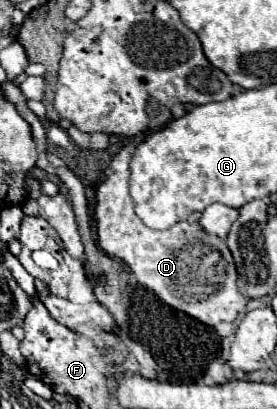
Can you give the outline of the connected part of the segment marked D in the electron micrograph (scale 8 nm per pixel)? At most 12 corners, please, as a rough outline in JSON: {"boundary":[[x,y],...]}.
{"boundary":[[130,152],[96,190],[100,248],[206,326],[246,306],[224,240],[150,230],[128,194]]}

